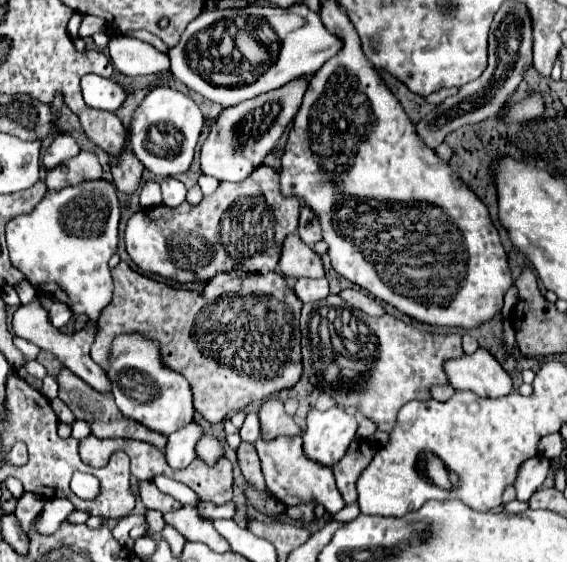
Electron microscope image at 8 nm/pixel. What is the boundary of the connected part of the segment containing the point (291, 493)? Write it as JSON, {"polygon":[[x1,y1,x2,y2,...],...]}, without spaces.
{"polygon":[[278,436,274,440,258,438,254,442,258,456,262,460,262,472,266,486,272,494,276,494,284,504,298,506,300,502,316,502,324,504,324,508,332,514,344,508,344,500,336,488,332,468,318,466,318,462,310,462,306,454,302,454,302,438,300,436]]}

